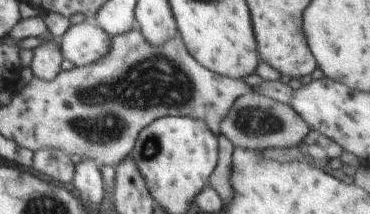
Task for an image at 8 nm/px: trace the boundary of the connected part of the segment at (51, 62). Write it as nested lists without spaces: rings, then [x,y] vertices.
[[[49,35],[49,38],[43,38],[42,44],[33,49],[30,67],[37,78],[53,80],[62,71],[61,62],[63,60],[59,40]]]

